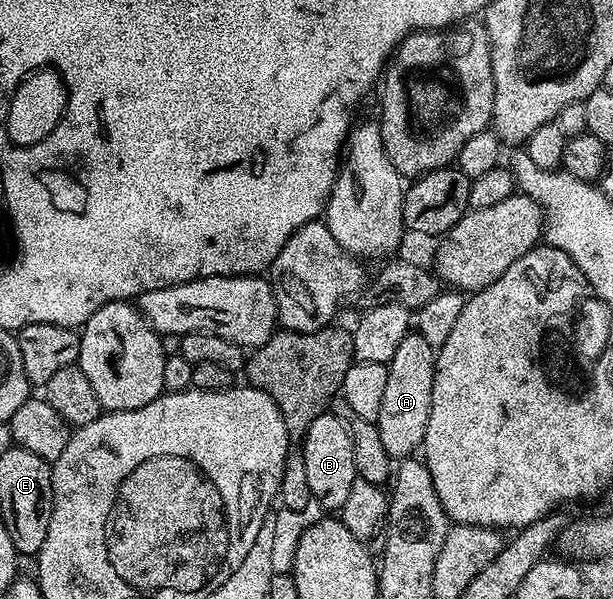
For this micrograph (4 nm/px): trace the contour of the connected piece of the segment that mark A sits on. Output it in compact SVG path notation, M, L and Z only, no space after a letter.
M410 332L401 343L395 356L388 362L387 388L383 391L383 404L379 404L377 427L383 439L383 448L387 448L389 457L404 460L416 455L422 449L427 420L431 416L431 392L435 380L435 347L427 344L423 336Z

